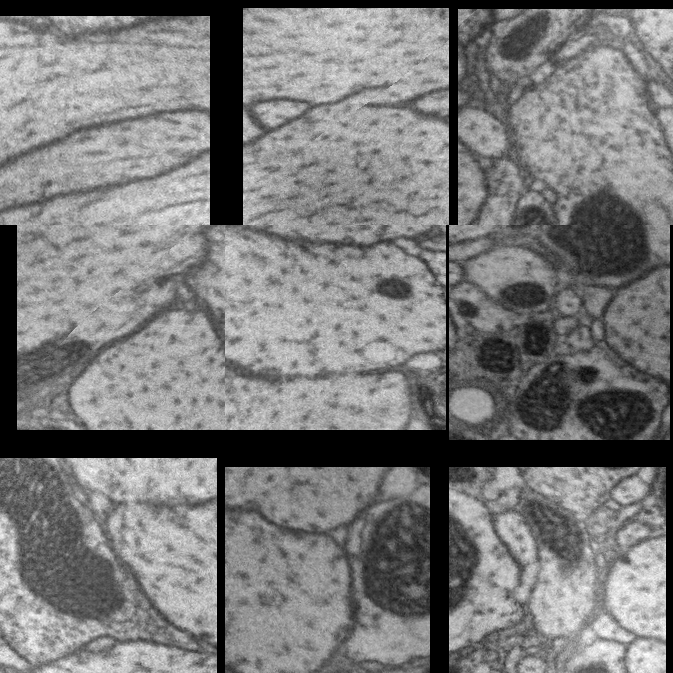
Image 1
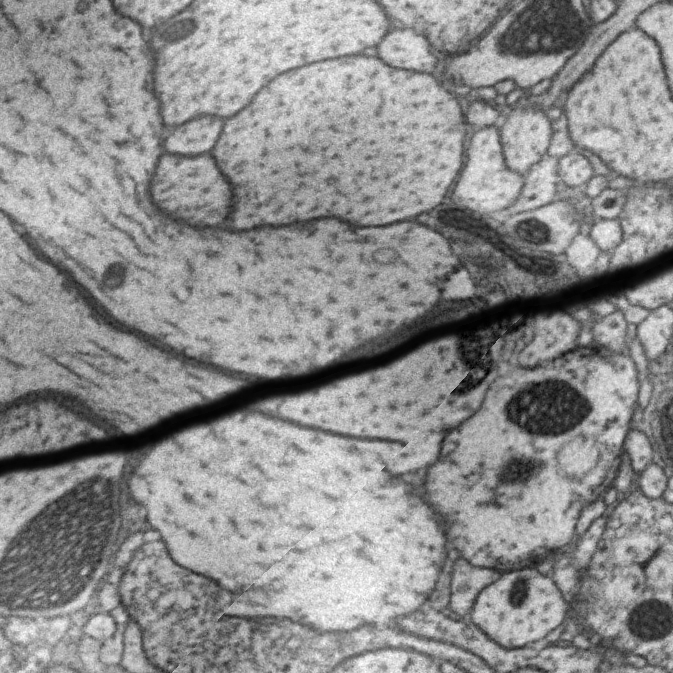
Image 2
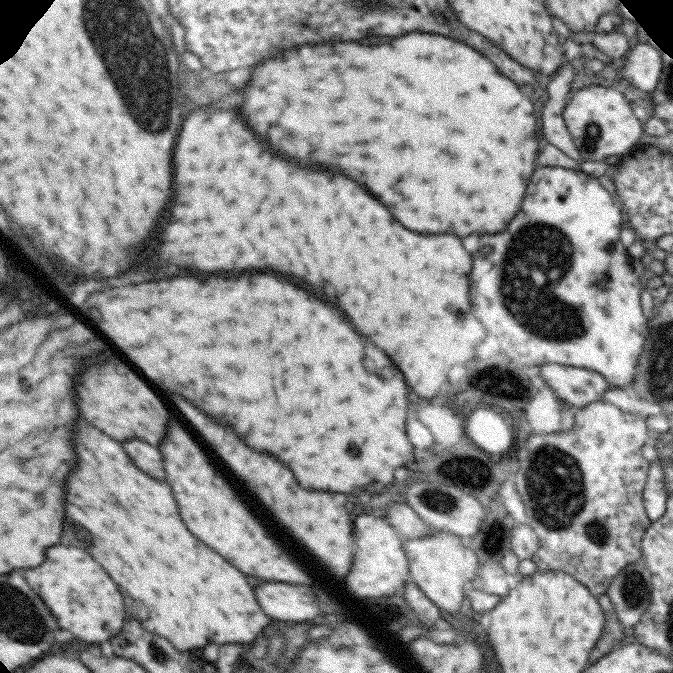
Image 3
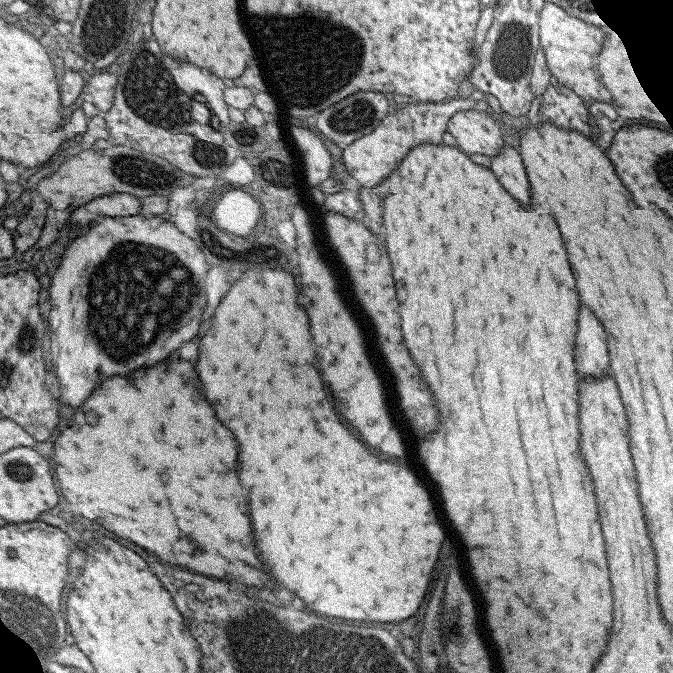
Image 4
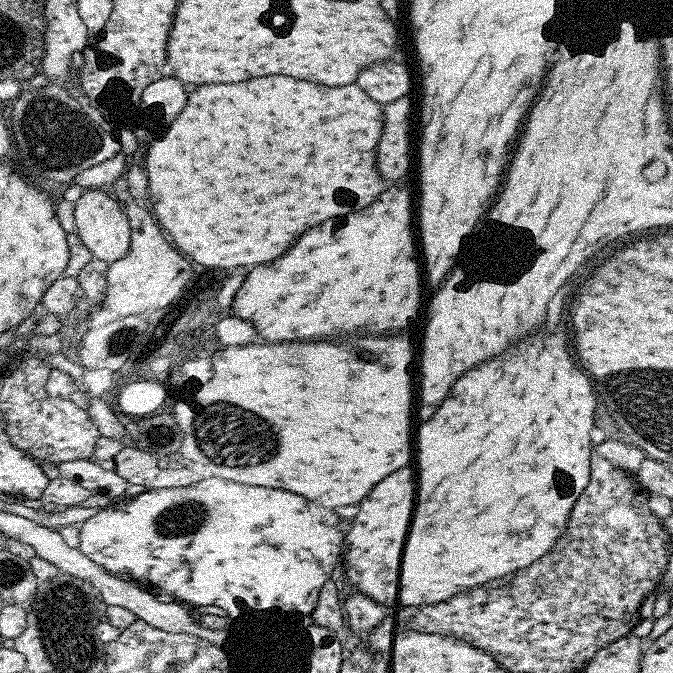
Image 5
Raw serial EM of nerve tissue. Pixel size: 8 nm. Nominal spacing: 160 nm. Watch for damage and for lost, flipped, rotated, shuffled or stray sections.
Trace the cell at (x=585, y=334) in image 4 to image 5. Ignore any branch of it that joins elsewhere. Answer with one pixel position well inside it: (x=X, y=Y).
(x=385, y=81)

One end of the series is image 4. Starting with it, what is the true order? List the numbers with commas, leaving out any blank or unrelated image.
4, 1, 3, 2, 5

